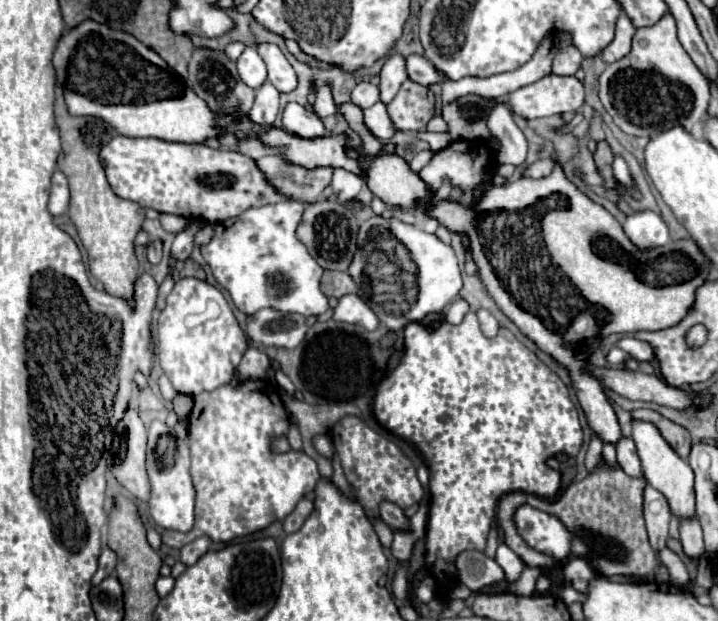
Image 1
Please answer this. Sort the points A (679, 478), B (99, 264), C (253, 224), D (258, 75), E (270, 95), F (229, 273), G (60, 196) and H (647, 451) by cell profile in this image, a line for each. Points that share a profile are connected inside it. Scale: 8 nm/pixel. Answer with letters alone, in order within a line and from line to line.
A H
B
C F
D
E
G

